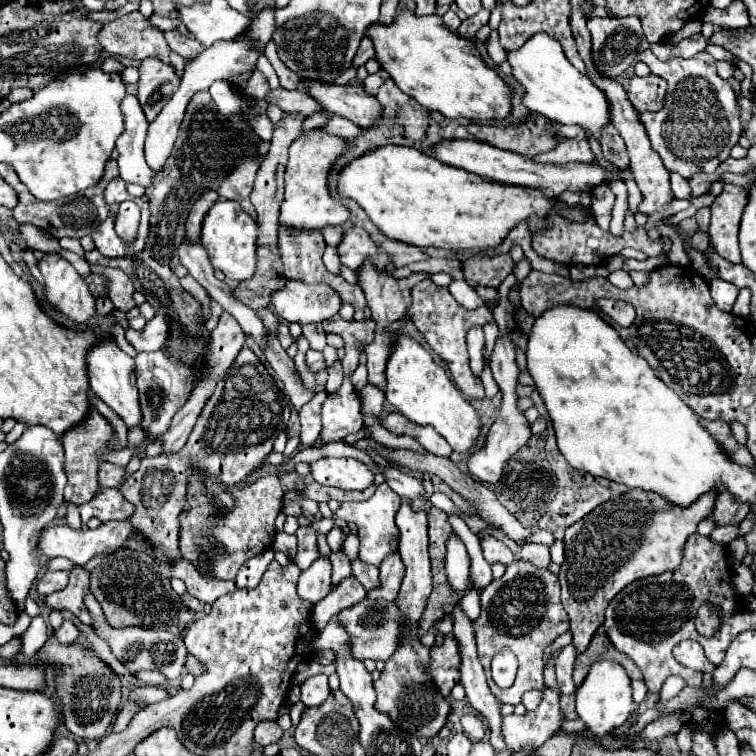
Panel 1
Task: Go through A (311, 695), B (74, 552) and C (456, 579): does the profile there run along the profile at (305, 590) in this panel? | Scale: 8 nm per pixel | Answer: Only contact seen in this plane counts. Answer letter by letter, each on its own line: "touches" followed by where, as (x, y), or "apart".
A: apart
B: apart
C: apart

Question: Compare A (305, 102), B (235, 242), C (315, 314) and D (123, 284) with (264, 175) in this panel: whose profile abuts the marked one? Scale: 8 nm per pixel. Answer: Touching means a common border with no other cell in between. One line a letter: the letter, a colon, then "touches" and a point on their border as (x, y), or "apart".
A: touches (297, 113)
B: touches (256, 255)
C: touches (276, 292)
D: apart

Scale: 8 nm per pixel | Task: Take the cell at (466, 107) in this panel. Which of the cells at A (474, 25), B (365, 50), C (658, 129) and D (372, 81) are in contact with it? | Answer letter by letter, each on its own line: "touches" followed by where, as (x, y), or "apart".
A: touches (463, 36)
B: touches (372, 44)
C: apart
D: touches (387, 72)

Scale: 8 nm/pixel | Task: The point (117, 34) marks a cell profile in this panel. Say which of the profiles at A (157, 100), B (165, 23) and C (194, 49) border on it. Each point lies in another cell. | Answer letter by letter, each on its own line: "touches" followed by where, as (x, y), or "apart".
A: touches (157, 59)
B: touches (156, 27)
C: touches (166, 41)

